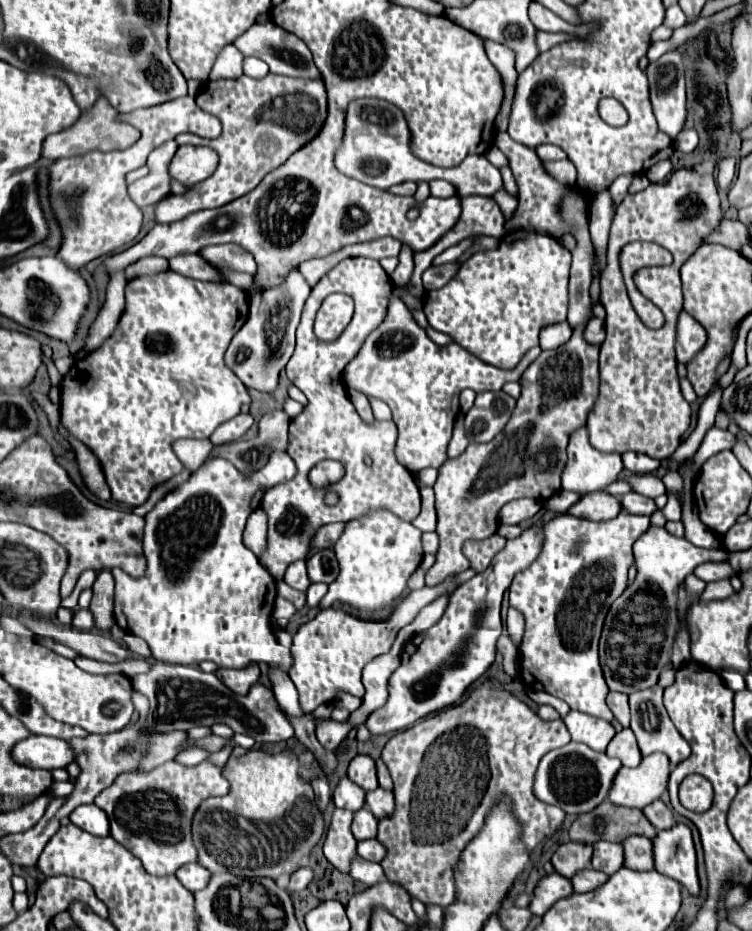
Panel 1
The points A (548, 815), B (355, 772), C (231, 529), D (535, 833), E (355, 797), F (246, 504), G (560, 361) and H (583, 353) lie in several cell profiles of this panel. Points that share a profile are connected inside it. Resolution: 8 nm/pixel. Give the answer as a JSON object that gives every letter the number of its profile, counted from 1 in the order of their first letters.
{"A":1,"B":2,"C":3,"D":1,"E":4,"F":3,"G":5,"H":5}

